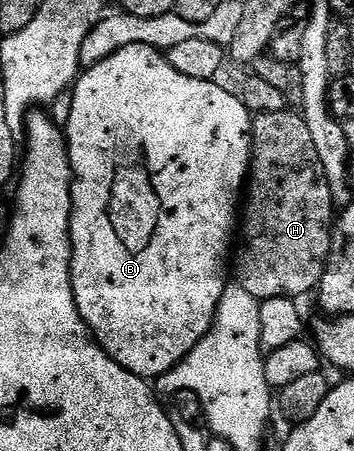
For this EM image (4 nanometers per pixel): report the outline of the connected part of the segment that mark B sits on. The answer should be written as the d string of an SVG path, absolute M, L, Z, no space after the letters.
M144 43L127 45L119 49L119 53L111 53L111 57L99 61L99 65L82 70L71 91L73 104L69 107L67 146L69 164L73 170L73 212L69 232L73 242L71 281L75 305L97 344L116 363L123 365L123 369L146 381L155 381L161 375L166 375L172 367L185 360L195 345L199 345L201 338L211 329L227 286L225 270L231 267L231 248L235 243L235 228L239 223L239 204L249 174L251 116L240 94L233 92L232 95L219 84L217 81L195 80L184 76L170 65L158 48L148 47Z

